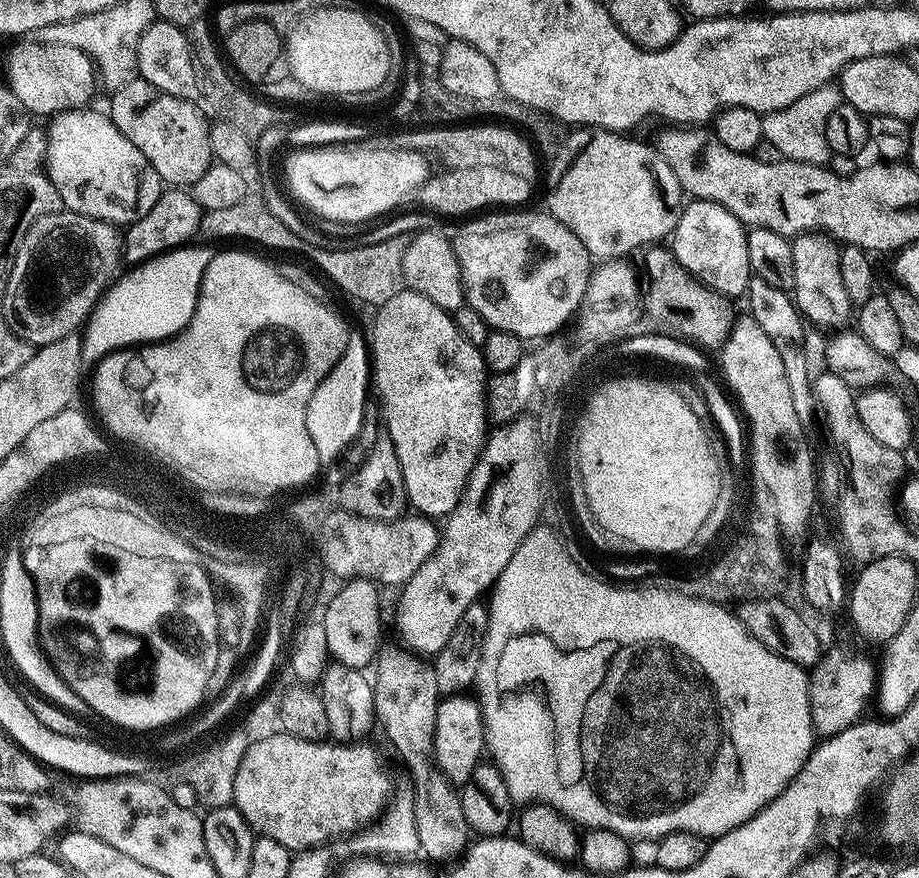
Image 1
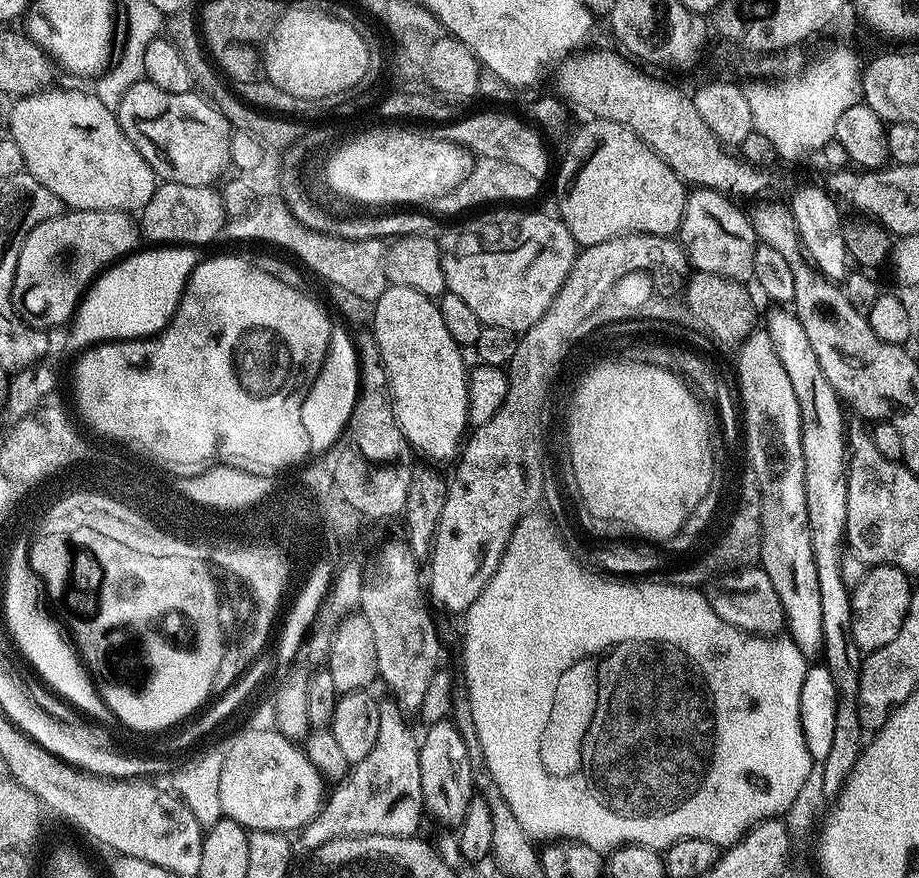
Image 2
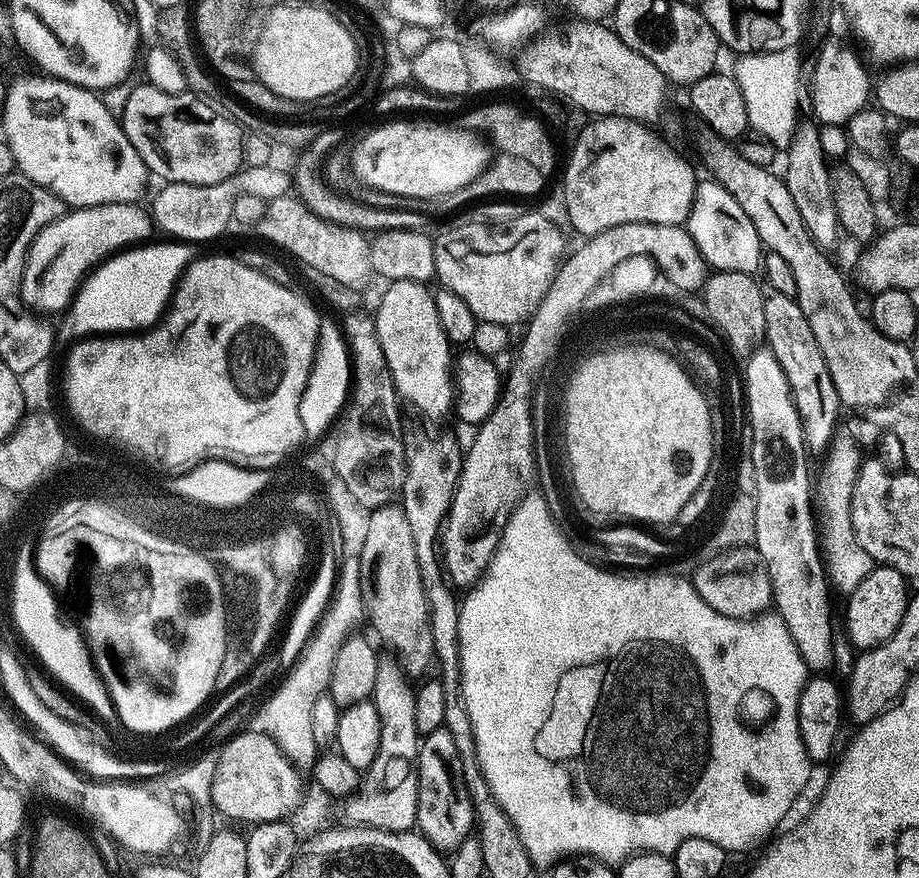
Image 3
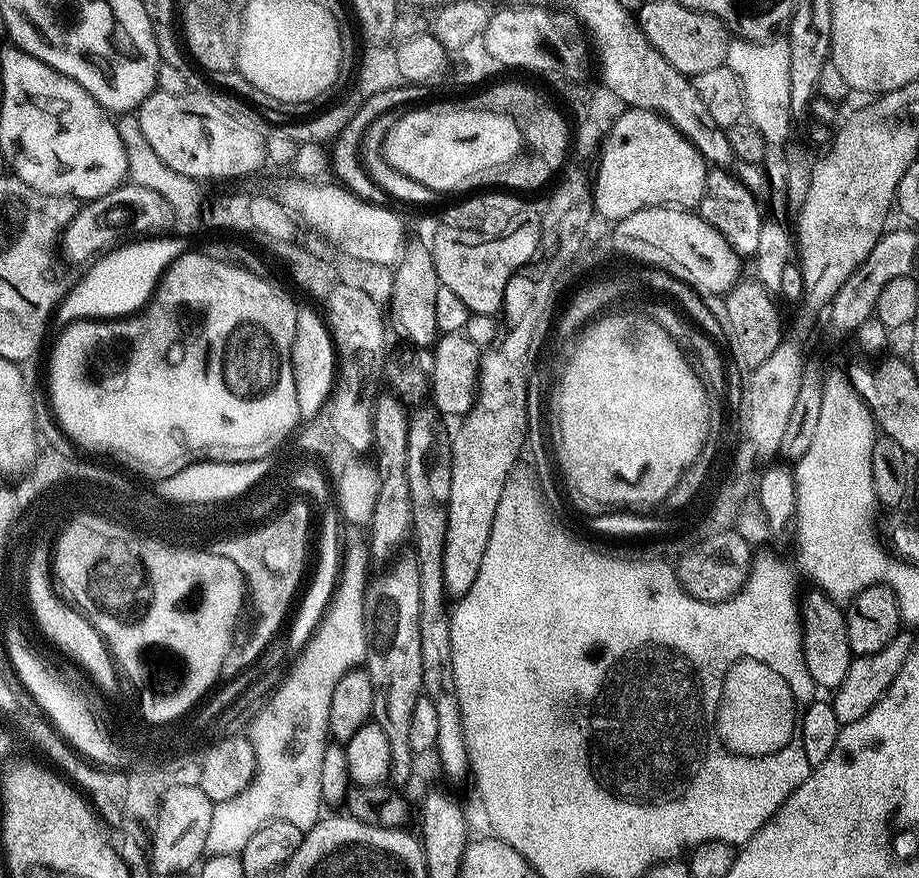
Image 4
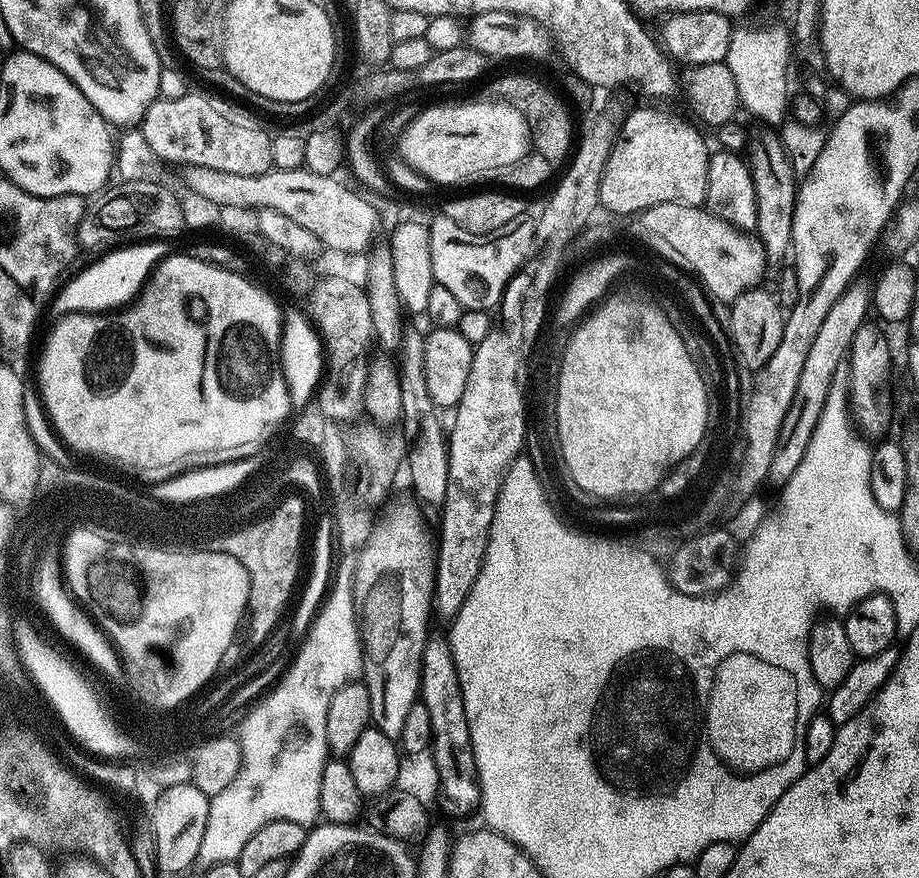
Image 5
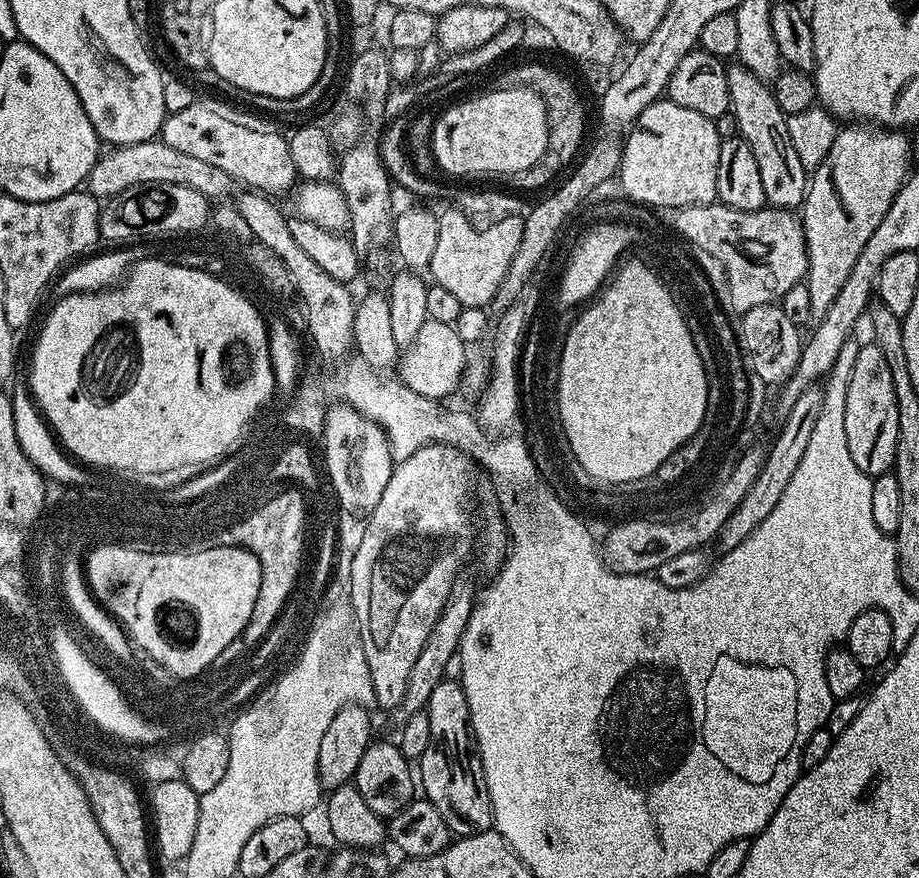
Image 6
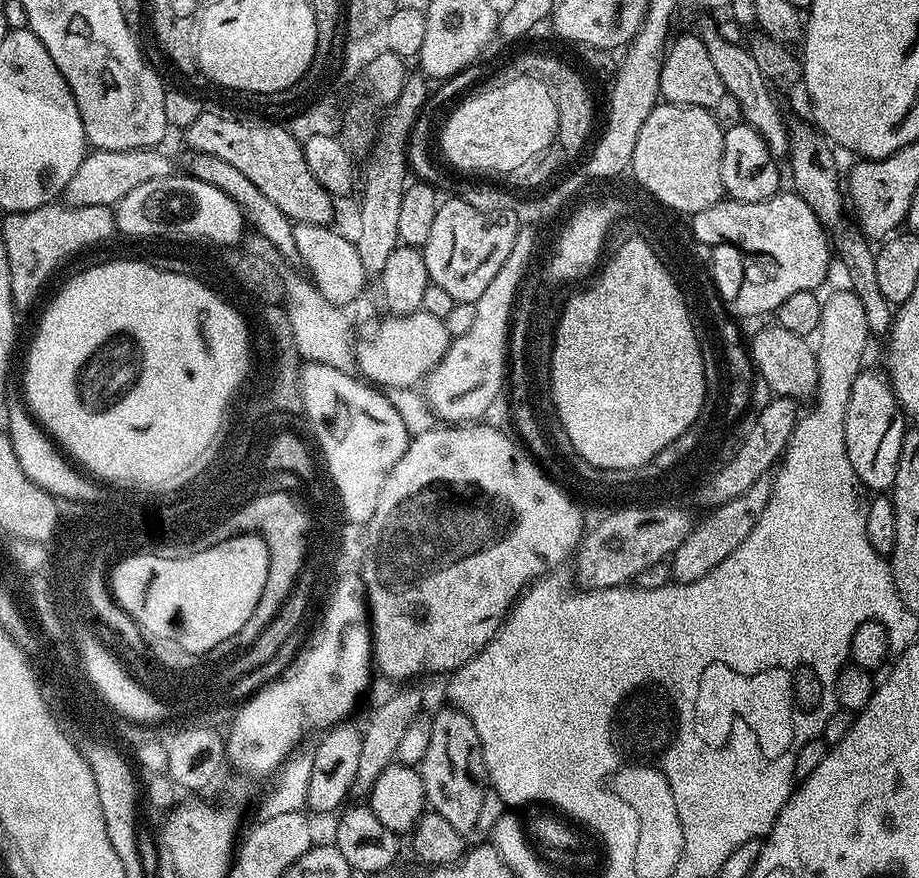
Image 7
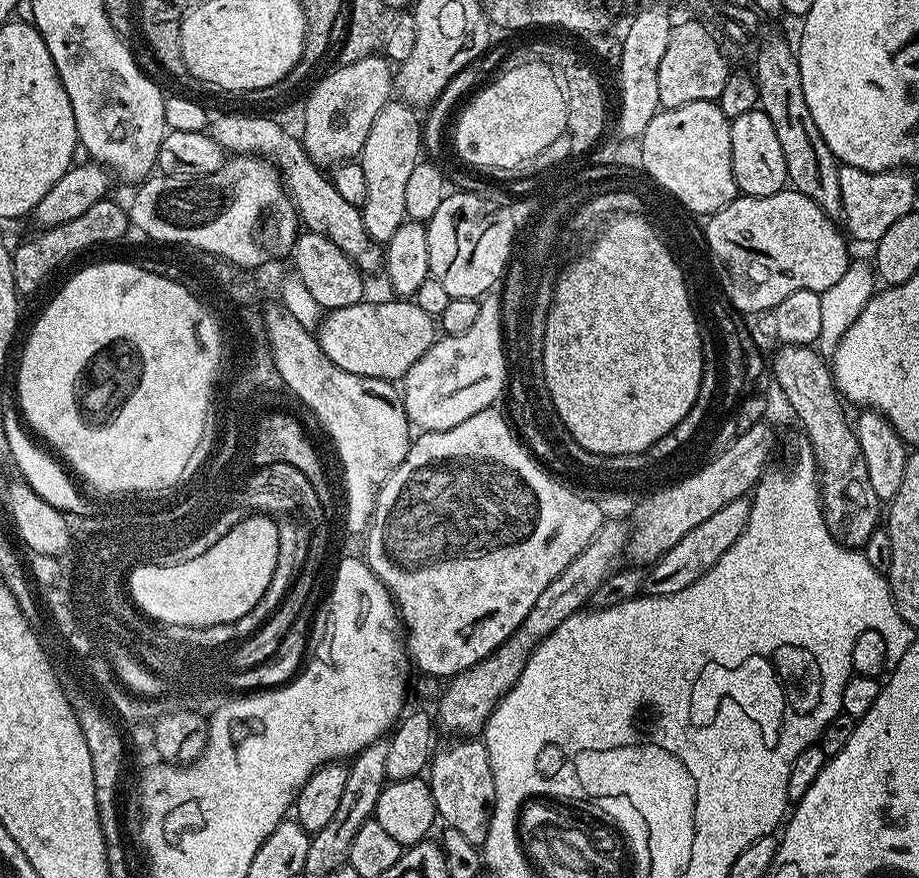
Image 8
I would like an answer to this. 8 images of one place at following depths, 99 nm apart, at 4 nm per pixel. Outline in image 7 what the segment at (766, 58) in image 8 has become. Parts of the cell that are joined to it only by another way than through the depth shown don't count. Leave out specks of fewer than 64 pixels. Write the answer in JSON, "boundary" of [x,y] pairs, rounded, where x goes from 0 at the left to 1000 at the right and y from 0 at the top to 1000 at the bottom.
{"boundary":[[[878,136],[862,141],[857,147],[857,177],[855,186],[862,194],[861,218],[865,219],[886,239],[890,253],[898,264],[903,267],[903,278],[912,296],[918,300],[923,309],[925,330],[934,335],[939,351],[942,353],[942,371],[950,384],[961,384],[971,372],[973,347],[960,339],[960,330],[955,330],[955,303],[953,287],[943,269],[929,257],[929,251],[921,240],[921,219],[916,213],[916,200],[910,197],[910,178],[906,165],[900,155]]]}

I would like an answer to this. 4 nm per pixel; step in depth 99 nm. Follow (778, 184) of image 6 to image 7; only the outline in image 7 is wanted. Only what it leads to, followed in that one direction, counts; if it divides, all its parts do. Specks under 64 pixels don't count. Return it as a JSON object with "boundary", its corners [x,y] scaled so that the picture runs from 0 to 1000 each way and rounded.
{"boundary":[[[778,22],[776,24],[764,24],[760,40],[768,52],[769,59],[773,60],[773,67],[781,89],[786,89],[789,106],[798,109],[803,115],[803,121],[807,121],[808,140],[815,141],[817,146],[825,148],[825,153],[829,153],[829,162],[834,162],[840,178],[845,180],[856,179],[857,141],[853,139],[849,123],[844,120],[843,112],[840,110],[842,105],[838,95],[830,87],[828,80],[825,80],[825,74],[817,66],[813,54],[808,49],[795,50],[790,48],[790,43],[786,43],[782,26]]]}

